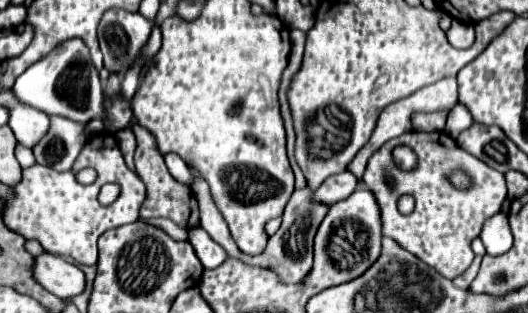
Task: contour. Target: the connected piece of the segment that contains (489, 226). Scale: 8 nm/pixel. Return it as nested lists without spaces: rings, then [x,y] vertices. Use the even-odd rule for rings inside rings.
[[[504,213],[492,215],[484,223],[484,227],[480,231],[480,239],[482,239],[488,255],[498,256],[506,253],[512,247],[512,231],[508,225],[508,217]]]

